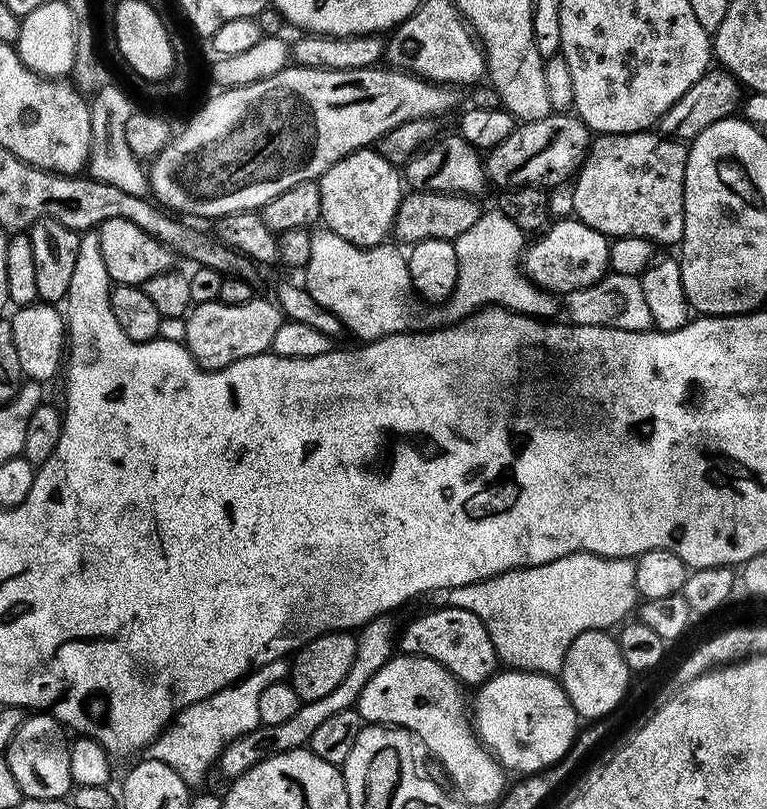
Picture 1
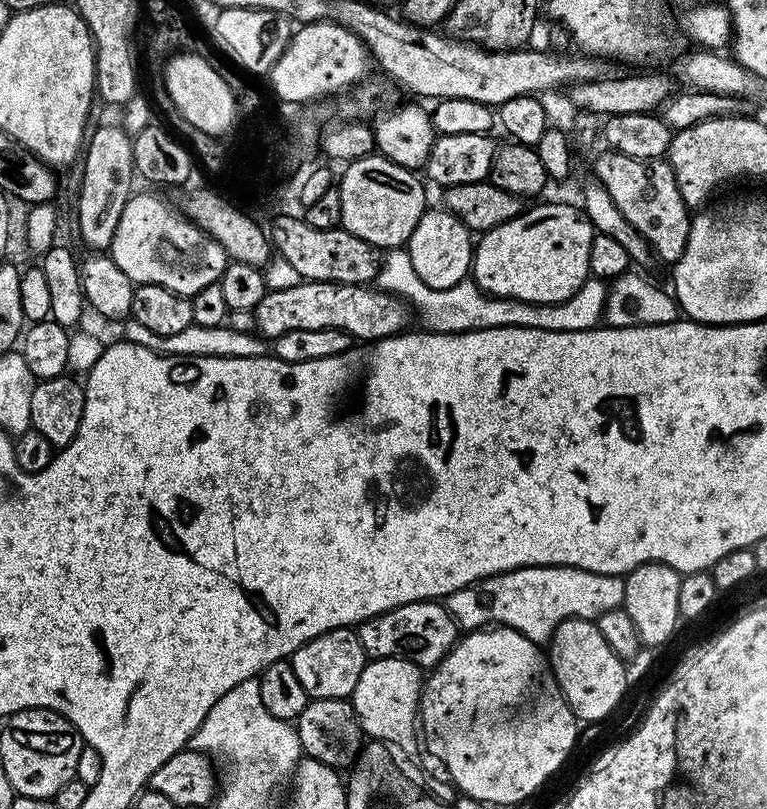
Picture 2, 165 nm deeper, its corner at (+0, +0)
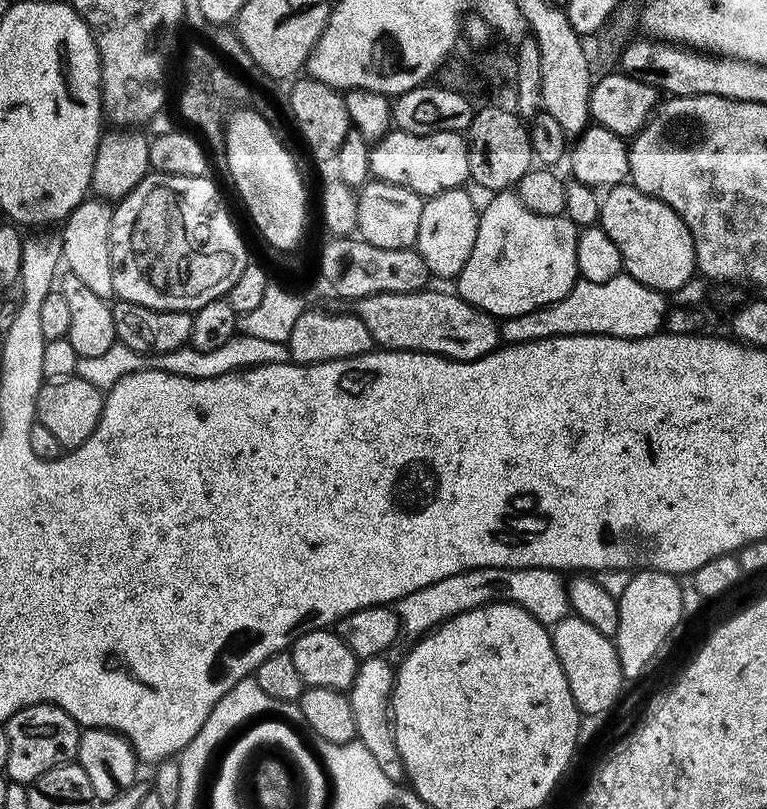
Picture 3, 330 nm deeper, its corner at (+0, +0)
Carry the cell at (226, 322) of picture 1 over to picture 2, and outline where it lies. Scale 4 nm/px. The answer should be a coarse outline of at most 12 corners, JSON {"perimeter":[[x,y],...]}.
{"perimeter":[[305,280],[268,291],[254,328],[342,330],[356,342],[409,327],[375,286]]}

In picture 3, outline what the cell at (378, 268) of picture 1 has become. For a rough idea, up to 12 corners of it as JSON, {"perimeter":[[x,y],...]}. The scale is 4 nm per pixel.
{"perimeter":[[621,274],[509,316],[505,345],[555,336],[646,338],[665,293]]}

